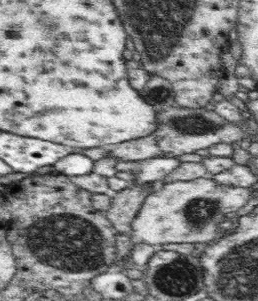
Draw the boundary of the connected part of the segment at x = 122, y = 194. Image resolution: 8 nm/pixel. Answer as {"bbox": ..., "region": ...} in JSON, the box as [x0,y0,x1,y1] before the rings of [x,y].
{"bbox":[105,187,156,235],"region":[[[156,187],[126,188],[118,191],[112,197],[110,209],[105,213],[113,228],[121,235],[131,233],[131,223],[136,213],[141,209],[145,198]]]}

